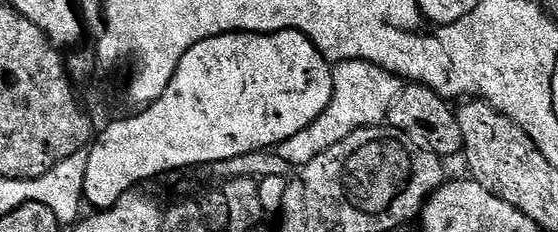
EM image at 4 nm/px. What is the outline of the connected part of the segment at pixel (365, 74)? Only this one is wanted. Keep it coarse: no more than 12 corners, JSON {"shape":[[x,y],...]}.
{"shape":[[362,59],[333,68],[316,121],[275,154],[300,167],[363,127],[382,124],[403,88]]}

